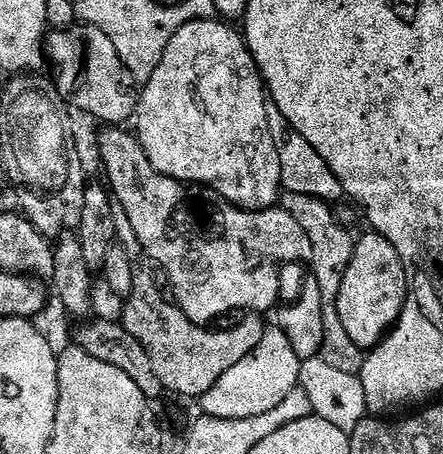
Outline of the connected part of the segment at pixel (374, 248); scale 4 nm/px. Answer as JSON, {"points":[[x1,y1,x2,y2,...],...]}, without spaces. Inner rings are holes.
{"points":[[365,232,364,237,356,240,352,261,342,280,338,308,342,326,346,326,346,334,350,334,354,346,371,350,395,328,408,300,409,287,408,272,398,250,377,232]]}

